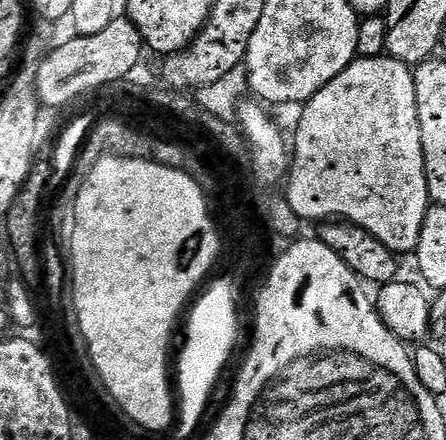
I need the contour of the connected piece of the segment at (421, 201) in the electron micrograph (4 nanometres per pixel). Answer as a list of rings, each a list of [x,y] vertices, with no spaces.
[[[390,57],[356,58],[329,85],[308,99],[302,111],[295,139],[293,135],[293,158],[285,180],[285,196],[297,217],[303,221],[336,219],[356,223],[361,229],[369,229],[390,251],[414,252],[429,206],[414,70]]]

